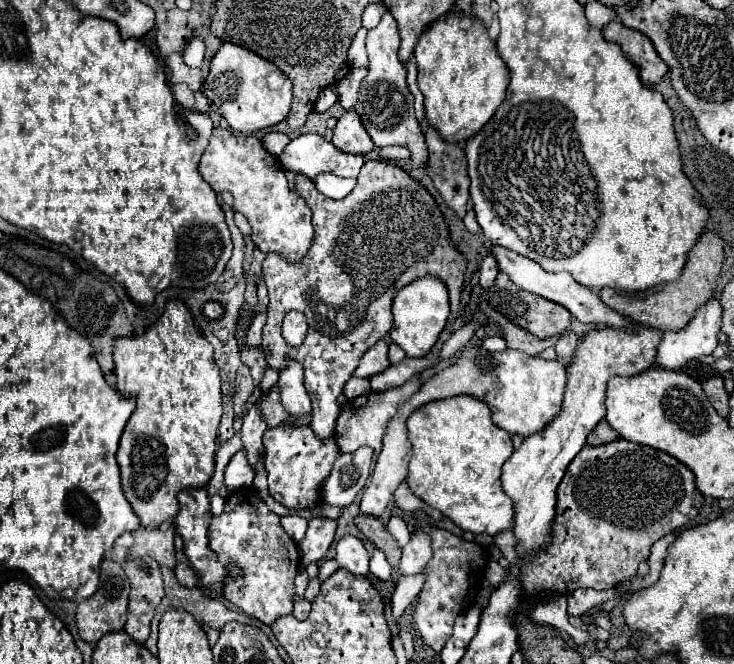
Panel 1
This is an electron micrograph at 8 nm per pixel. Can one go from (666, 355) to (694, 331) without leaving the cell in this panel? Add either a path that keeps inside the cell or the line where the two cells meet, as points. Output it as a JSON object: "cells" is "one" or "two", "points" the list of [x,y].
{"cells":"one","points":[[680,342]]}

